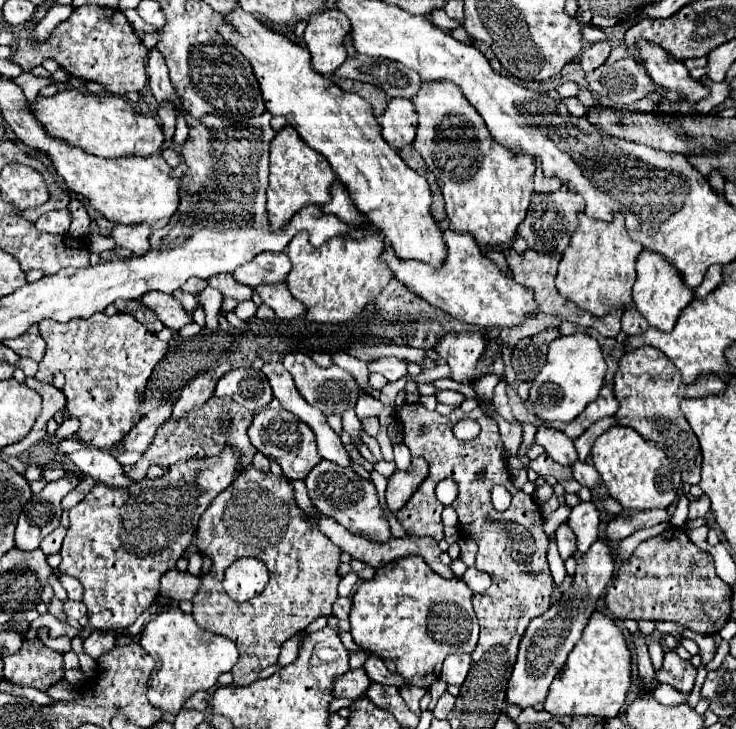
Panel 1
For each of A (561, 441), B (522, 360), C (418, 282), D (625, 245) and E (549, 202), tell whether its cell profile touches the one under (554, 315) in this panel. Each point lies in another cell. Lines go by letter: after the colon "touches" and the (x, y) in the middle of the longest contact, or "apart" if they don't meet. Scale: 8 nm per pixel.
A: apart
B: touches (534, 334)
C: touches (534, 299)
D: touches (575, 302)
E: touches (545, 251)

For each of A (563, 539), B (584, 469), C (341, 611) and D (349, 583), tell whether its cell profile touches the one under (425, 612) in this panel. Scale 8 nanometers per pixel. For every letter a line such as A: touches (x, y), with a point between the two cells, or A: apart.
A: apart
B: apart
C: touches (350, 608)
D: touches (354, 589)

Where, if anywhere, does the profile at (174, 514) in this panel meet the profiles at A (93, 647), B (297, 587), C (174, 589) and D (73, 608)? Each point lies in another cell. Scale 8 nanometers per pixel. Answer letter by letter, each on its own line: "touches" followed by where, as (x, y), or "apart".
A: touches (106, 629)
B: touches (211, 503)
C: touches (161, 577)
D: touches (85, 606)

